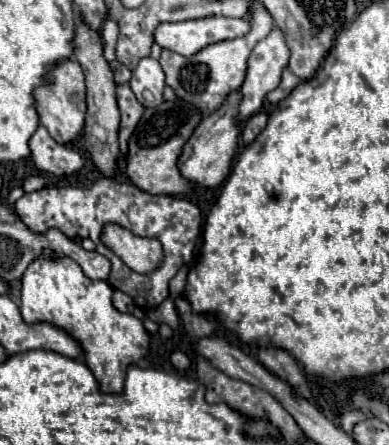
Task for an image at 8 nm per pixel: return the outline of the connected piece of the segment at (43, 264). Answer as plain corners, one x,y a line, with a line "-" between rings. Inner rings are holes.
44,252
36,258
22,276
22,318
26,324
48,322
68,332
80,342
86,366
98,380
104,394
122,394
126,370
148,354
150,336
132,314
122,314
112,306
112,286
84,276
82,268
70,258
54,258

